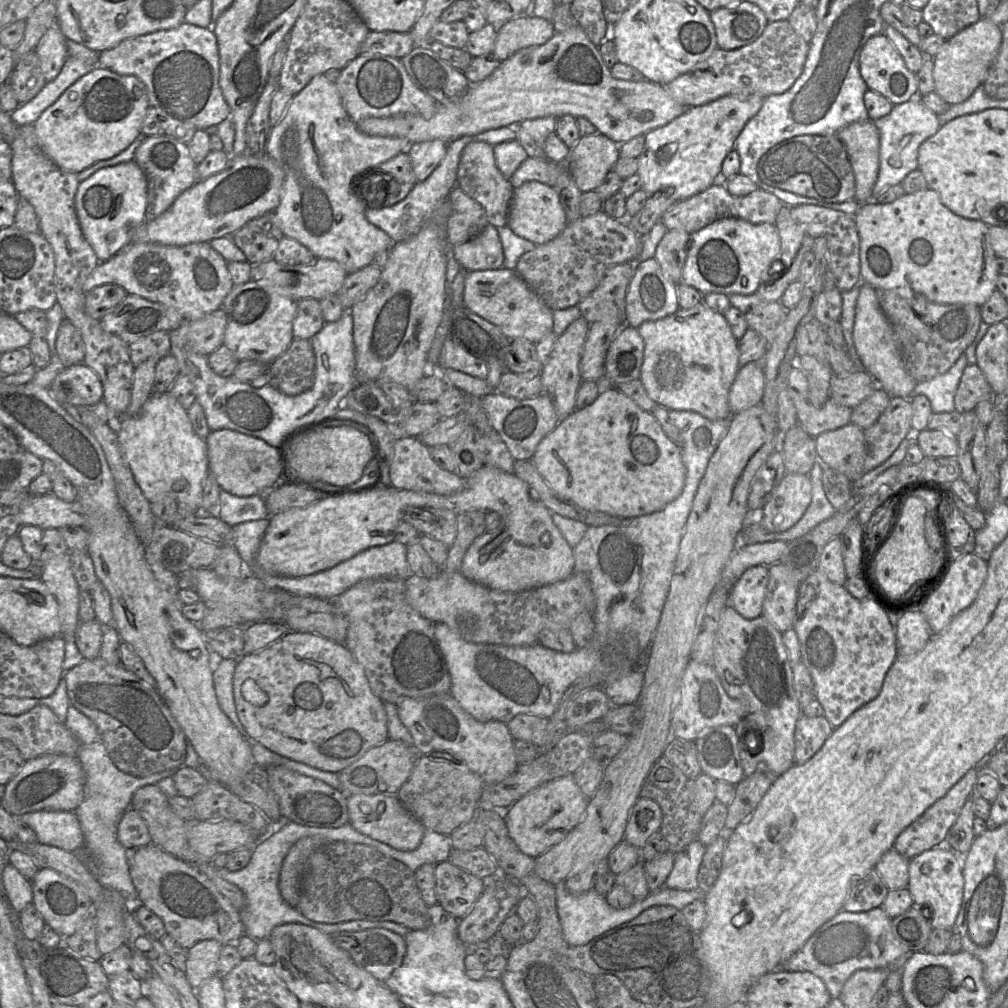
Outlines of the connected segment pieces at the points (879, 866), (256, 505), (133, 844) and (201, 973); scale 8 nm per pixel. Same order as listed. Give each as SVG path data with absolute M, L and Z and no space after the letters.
M892 847L876 863L875 870L889 890L907 888L909 860Z
M223 490L219 493L217 516L232 528L240 523L268 518L264 497L238 497Z
M132 807L123 814L118 826L117 837L120 844L127 850L136 850L152 844L147 823Z
M203 940L188 949L185 974L194 989L198 989L206 979L219 974L221 948L222 944L216 940Z

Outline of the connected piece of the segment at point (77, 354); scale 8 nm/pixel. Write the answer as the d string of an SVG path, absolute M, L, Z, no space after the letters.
M67 319L59 326L56 355L66 366L83 363L85 346L79 330Z

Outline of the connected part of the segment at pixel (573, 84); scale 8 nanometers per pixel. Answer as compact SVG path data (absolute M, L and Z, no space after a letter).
M576 24L563 32L555 32L544 44L523 48L501 61L497 69L484 81L470 84L458 99L438 105L436 112L429 119L415 114L403 114L386 118L366 118L356 124L361 132L370 136L404 138L411 144L435 139L449 143L463 136L477 135L525 120L571 115L575 118L587 118L596 127L598 133L615 143L623 144L634 137L648 134L654 129L667 125L684 114L687 108L690 107L684 107L676 102L663 85L647 80L633 82L614 78L605 65L598 47Z

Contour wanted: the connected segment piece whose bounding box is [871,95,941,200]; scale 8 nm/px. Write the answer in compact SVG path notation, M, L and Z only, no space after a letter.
M919 95L904 103L893 105L891 112L874 120L874 124L880 135L880 165L871 194L872 200L889 187L900 184L911 171L918 169L920 145L941 127L938 115L922 103Z

